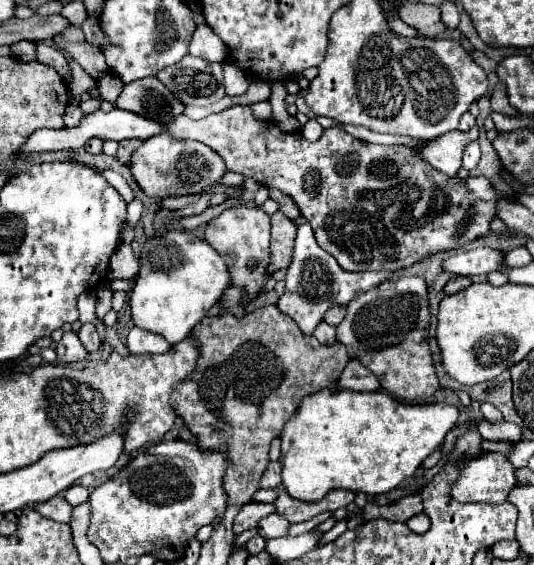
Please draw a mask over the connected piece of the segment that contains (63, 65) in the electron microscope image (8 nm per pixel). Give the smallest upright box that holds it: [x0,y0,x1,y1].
[36,43,72,83]

